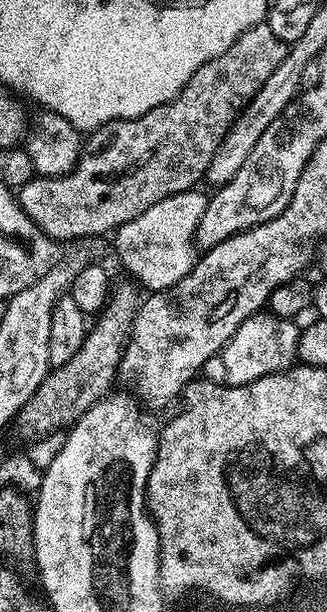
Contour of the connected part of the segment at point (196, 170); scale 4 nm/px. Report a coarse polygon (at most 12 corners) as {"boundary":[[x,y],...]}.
{"boundary":[[265,22],[17,189],[54,241],[191,191],[286,57]]}

